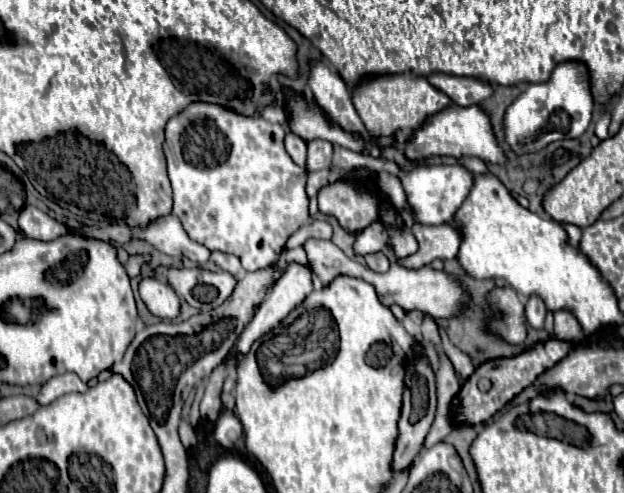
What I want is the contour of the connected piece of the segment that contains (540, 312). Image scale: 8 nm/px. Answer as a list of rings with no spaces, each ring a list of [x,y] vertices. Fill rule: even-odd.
[[[530,296],[526,302],[526,318],[534,328],[542,328],[544,326],[544,318],[546,318],[546,306],[542,304],[540,296]]]

